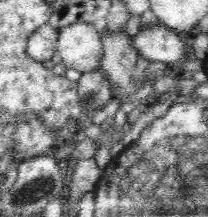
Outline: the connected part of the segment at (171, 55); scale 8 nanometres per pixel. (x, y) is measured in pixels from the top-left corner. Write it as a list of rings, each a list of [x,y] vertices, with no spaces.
[[[146,25],[141,27],[134,37],[134,50],[137,56],[146,58],[149,62],[164,62],[175,69],[186,60],[188,51],[184,49],[182,36],[178,36],[164,25]]]

